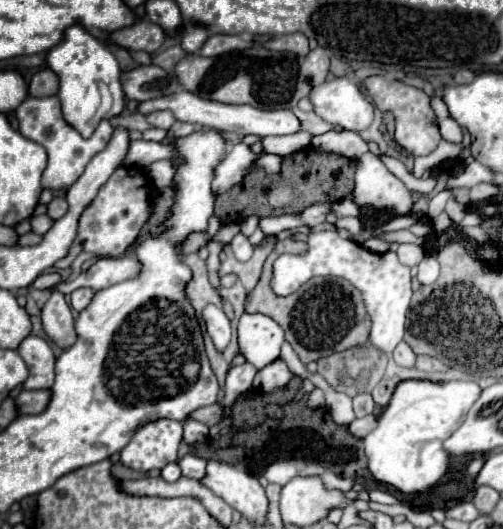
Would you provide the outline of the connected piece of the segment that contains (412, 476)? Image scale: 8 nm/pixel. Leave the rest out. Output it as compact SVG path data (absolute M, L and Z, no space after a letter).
M401 381L379 417L379 425L363 439L371 475L401 493L419 493L433 487L449 467L443 441L463 423L481 387L473 381Z

